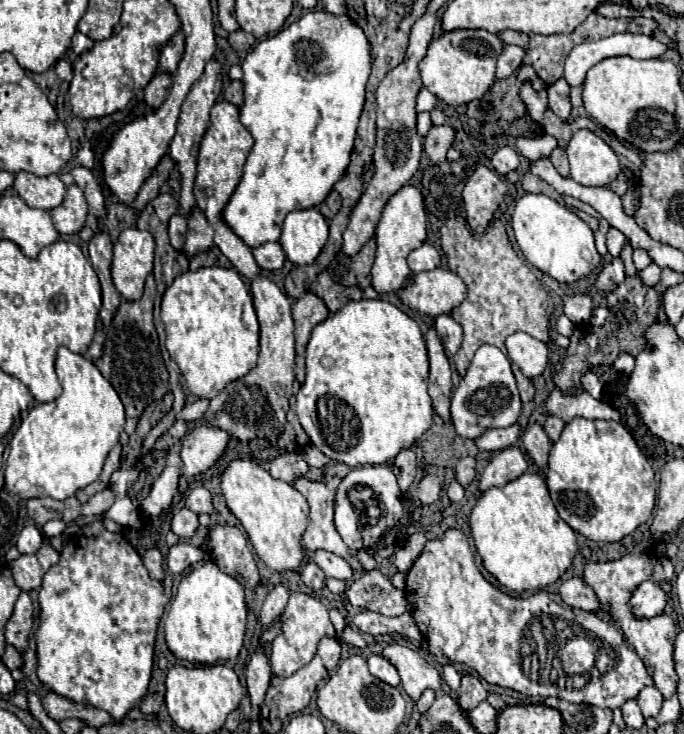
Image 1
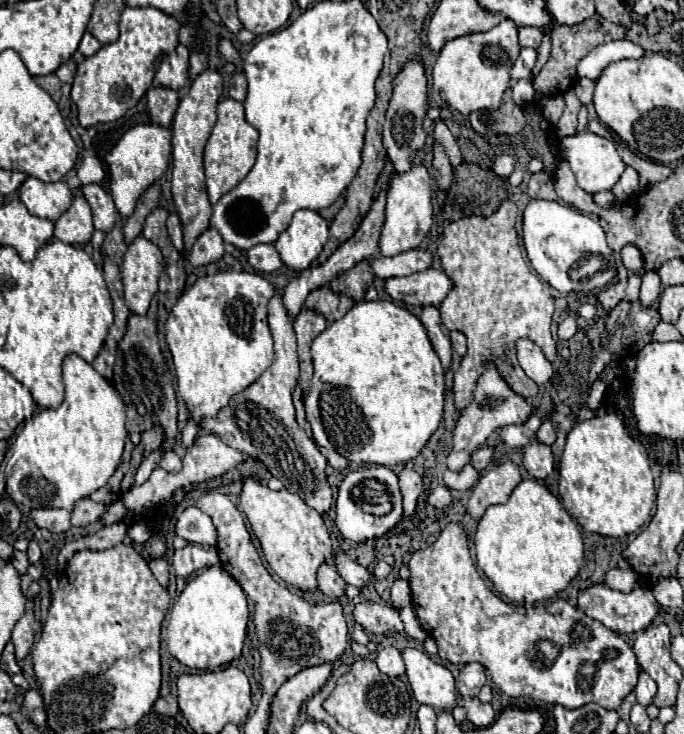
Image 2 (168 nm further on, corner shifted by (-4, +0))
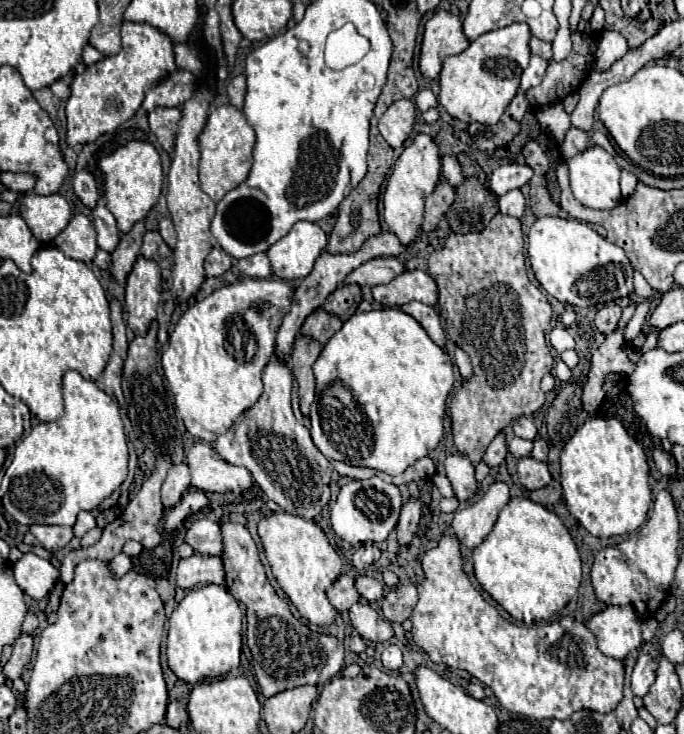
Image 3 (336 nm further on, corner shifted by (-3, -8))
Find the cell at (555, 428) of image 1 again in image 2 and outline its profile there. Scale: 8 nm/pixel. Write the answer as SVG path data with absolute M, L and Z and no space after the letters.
M546 420L542 426L540 426L540 430L538 430L538 434L536 434L536 438L540 440L540 442L544 442L544 444L554 444L556 442L556 428L554 428L554 424L550 422L550 420Z

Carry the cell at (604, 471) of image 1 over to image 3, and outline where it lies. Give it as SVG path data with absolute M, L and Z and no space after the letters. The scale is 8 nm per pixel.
M589 418L575 436L565 444L561 452L561 484L563 484L563 500L571 512L571 516L585 526L593 536L611 538L627 532L635 532L647 518L651 488L649 488L649 466L643 447L629 436L629 432L617 418Z

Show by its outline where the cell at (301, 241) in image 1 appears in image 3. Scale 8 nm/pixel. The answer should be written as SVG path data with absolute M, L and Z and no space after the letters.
M295 222L291 232L267 250L273 274L283 280L305 278L325 246L327 236L317 224Z

